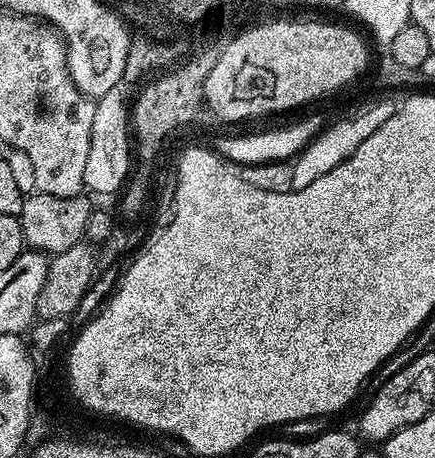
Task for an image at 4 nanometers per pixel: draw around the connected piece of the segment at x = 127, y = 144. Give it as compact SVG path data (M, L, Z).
M119 89L105 91L95 101L93 127L89 135L89 160L85 163L86 192L100 193L107 197L110 193L118 194L124 188L133 169L133 137L129 132L129 101L122 97Z

